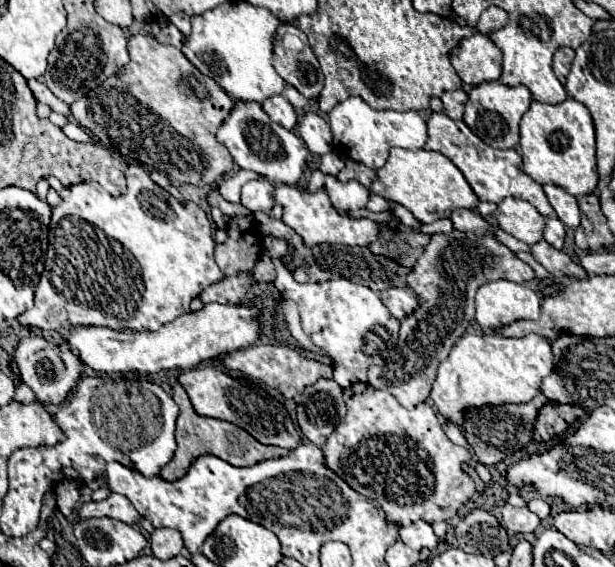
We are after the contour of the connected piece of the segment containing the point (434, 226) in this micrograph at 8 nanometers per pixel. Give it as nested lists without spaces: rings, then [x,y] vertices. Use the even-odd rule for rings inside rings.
[[[440,219],[440,221],[434,221],[430,225],[420,225],[418,229],[422,233],[430,233],[430,235],[434,235],[434,233],[450,233],[452,231],[452,223],[450,223],[450,219]]]

